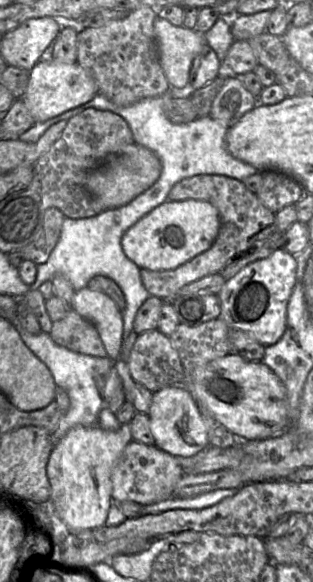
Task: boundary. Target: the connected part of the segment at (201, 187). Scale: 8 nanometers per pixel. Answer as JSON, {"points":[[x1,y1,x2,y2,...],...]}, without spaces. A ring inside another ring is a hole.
{"points":[[196,175,177,182,168,194,168,200,187,199,204,200,212,204,219,212,220,229,212,246,183,265,165,271,140,270,142,283,150,296,164,301,171,300,184,286,203,277,220,273,237,256,245,252,254,242,263,239,263,230,275,223,276,213,260,201,256,193,251,192,243,181,224,175]]}

